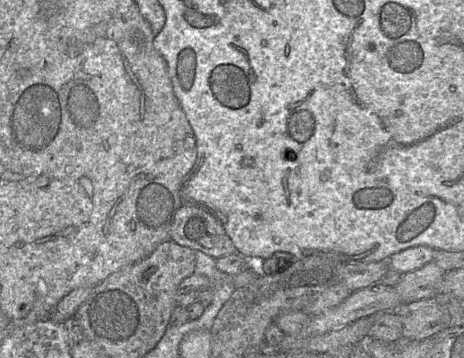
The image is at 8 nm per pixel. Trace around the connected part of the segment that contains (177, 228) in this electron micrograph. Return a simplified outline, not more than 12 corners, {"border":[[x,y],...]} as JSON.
{"border":[[176,210],[170,240],[214,259],[237,253],[221,222]]}

